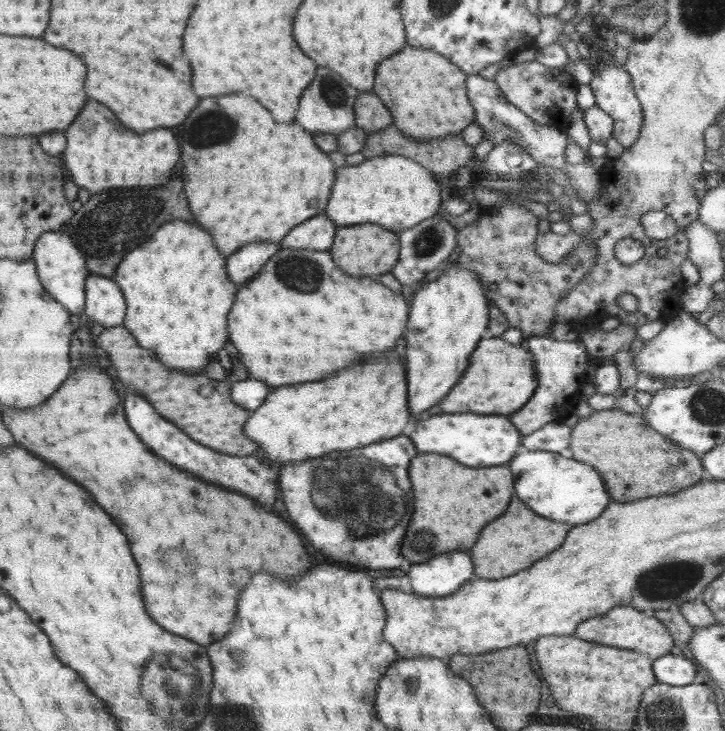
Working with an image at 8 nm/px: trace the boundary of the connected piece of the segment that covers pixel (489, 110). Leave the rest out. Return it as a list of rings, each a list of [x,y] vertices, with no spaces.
[[[470,74],[466,80],[466,87],[467,97],[475,112],[475,122],[482,125],[484,137],[494,141],[494,146],[504,141],[514,141],[542,166],[562,169],[562,166],[567,164],[564,152],[570,140],[566,129],[561,130],[530,120],[517,106],[506,100],[493,80],[487,80],[478,74]]]

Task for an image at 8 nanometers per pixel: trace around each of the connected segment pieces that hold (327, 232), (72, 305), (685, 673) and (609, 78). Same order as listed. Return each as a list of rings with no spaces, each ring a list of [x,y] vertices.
[[[314,216],[292,228],[288,236],[282,240],[282,249],[285,248],[312,248],[312,250],[328,250],[334,242],[336,226],[326,216]]]
[[[68,231],[42,233],[36,241],[32,259],[36,263],[40,283],[48,295],[64,305],[70,314],[80,314],[85,308],[85,282],[90,271],[84,252],[74,243]]]
[[[669,653],[653,662],[654,674],[656,674],[658,683],[684,686],[692,683],[696,676],[696,667],[684,656],[674,656]]]
[[[621,64],[606,66],[600,74],[597,76],[593,75],[589,85],[594,92],[597,106],[612,117],[613,137],[616,138],[624,148],[627,149],[631,147],[639,137],[643,123],[643,111],[641,110],[638,98],[635,96],[630,74]]]

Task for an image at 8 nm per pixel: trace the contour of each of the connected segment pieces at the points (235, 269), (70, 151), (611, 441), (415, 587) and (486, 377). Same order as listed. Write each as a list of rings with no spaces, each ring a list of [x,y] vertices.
[[[254,242],[240,248],[236,254],[228,256],[228,276],[236,286],[240,287],[246,280],[257,274],[258,270],[280,250],[276,242]]]
[[[86,102],[78,118],[64,132],[68,146],[62,152],[63,165],[72,182],[92,190],[92,194],[116,186],[156,186],[168,182],[172,166],[180,158],[174,134],[166,128],[136,134],[124,128],[118,118],[100,102]]]
[[[614,406],[608,410],[595,411],[586,418],[572,420],[572,427],[569,446],[572,458],[592,465],[602,475],[611,500],[625,503],[646,497],[676,494],[701,482],[701,457],[656,432],[646,423],[641,412],[631,414]]]
[[[448,552],[430,562],[414,564],[406,570],[412,592],[429,597],[443,597],[456,592],[462,584],[474,578],[474,563],[470,552]]]
[[[500,337],[482,338],[476,350],[469,358],[468,368],[462,374],[462,380],[452,388],[452,392],[440,402],[440,410],[448,414],[478,412],[482,415],[514,414],[522,408],[538,386],[537,372],[534,366],[534,357],[530,351],[525,350],[520,344],[512,344]]]

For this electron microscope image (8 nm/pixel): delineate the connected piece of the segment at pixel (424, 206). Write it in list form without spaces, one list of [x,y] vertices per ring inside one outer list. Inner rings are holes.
[[[407,156],[372,157],[358,165],[340,167],[335,175],[326,214],[338,226],[374,222],[392,232],[402,232],[441,210],[440,186],[433,173]]]

